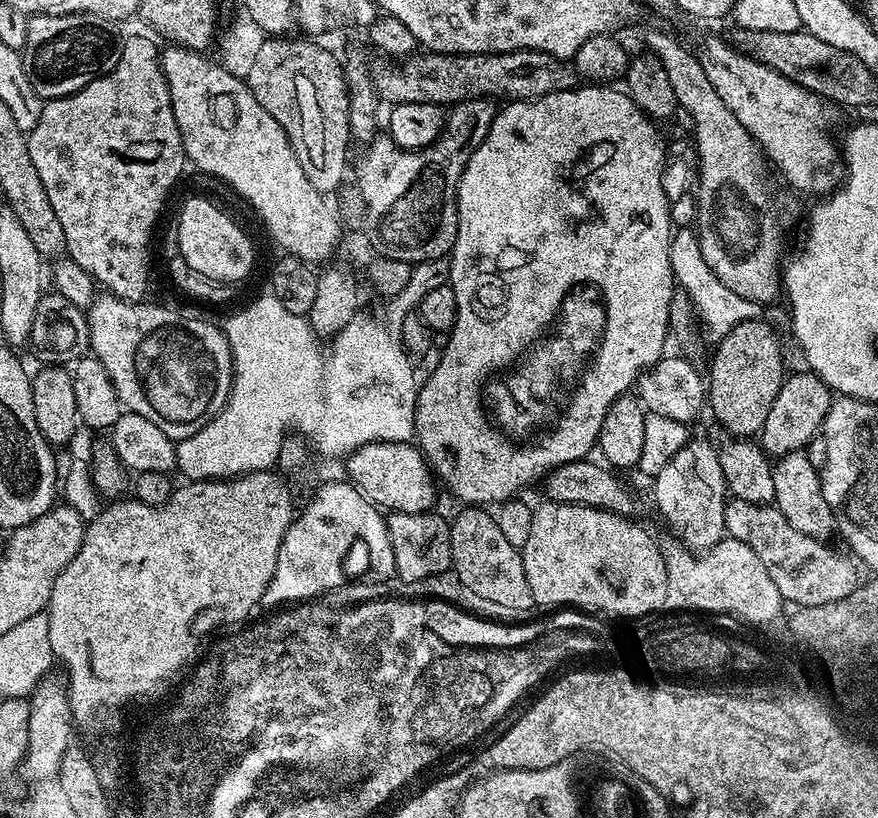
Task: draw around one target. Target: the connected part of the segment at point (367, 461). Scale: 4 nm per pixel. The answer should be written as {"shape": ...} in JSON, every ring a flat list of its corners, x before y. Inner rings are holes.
{"shape":[[374,440,360,445,347,453,347,479,381,510,406,514,429,511,436,500,436,484,423,454,414,445,402,440]]}

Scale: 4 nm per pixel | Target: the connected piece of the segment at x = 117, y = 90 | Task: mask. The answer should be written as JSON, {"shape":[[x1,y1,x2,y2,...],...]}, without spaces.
{"shape":[[125,35,115,70,74,94,47,101,41,107,40,120,27,133,34,170,38,170,38,178,46,186,46,198,50,198,54,214,58,214,58,222,62,222,67,255,90,273,97,285,105,284,111,295,133,302,147,297,144,295,148,292,148,243,152,240,152,227,184,164,186,168,184,143,174,118,162,52,159,47,156,49,157,41,148,36]]}

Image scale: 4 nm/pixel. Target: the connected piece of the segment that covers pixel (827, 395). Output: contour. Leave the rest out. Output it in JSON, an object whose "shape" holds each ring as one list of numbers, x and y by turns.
{"shape":[[813,370,785,375,784,384,778,390,778,398,774,398,774,406,770,406,770,414,766,414,766,422,758,433,758,443,769,457,779,458,787,452,807,449,812,435,819,433,824,426,824,419,830,410,834,393,827,381]]}

